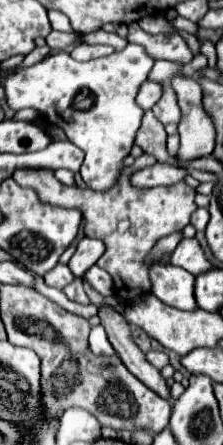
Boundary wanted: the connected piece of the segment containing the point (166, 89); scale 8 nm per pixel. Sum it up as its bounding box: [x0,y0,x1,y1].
[151,84,179,124]

